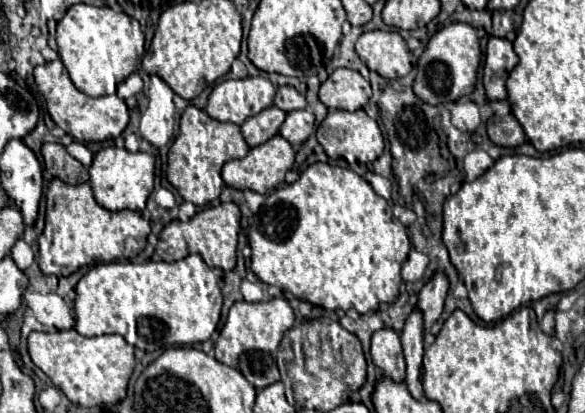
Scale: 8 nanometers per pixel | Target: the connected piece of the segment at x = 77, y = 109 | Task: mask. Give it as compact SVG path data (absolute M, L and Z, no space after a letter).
M57 58L53 62L45 62L35 68L33 72L35 84L41 90L41 94L47 100L47 110L55 124L63 128L69 136L73 136L77 142L103 142L103 140L115 140L121 136L129 122L129 109L126 103L116 94L99 96L87 96L79 92L71 78L69 72L65 70L63 62Z

